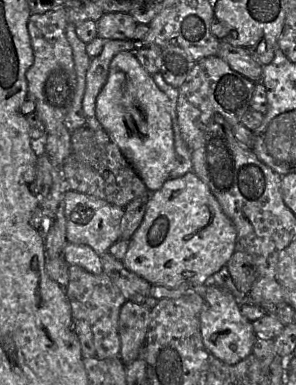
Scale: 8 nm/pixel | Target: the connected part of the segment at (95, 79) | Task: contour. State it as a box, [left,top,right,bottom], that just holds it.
[82,40,135,130]

